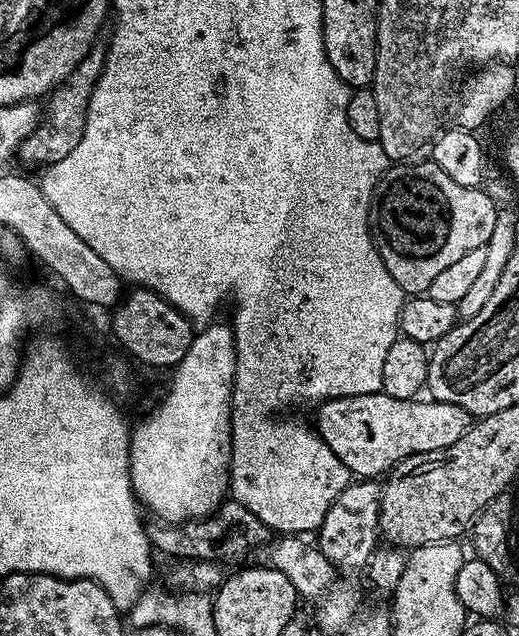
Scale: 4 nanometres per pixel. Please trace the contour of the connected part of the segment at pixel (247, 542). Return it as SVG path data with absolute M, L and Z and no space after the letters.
M226 500L213 514L207 518L195 518L189 522L161 522L153 521L147 527L148 539L153 547L170 557L180 557L180 560L190 562L236 562L239 558L247 556L251 550L267 547L270 542L270 531L250 508L246 508L241 502Z

